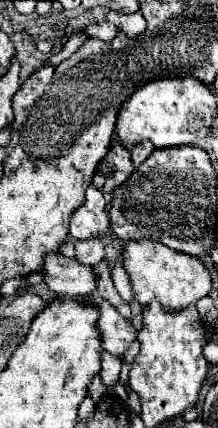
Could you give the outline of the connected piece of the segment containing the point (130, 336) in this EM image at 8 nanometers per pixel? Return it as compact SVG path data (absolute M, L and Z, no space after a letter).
M93 294L91 298L87 298L87 302L99 306L101 310L99 330L103 336L103 350L107 350L117 358L123 358L129 346L137 340L137 328L133 326L131 320L123 318L111 302L103 300L99 294Z

